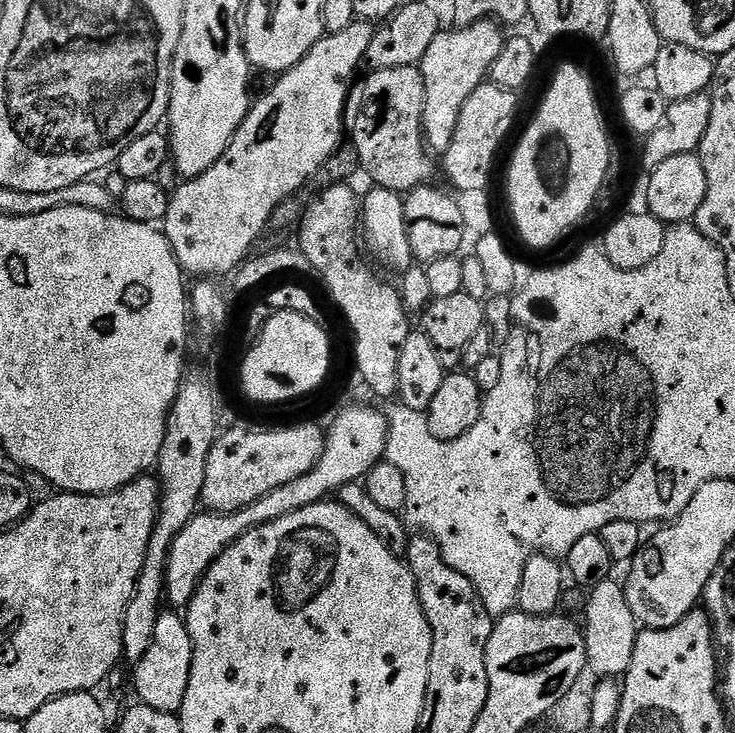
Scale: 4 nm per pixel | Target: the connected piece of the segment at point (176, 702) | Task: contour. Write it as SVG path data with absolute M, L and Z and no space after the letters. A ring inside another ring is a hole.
M176 610L161 611L150 648L134 666L134 682L136 678L136 692L140 695L139 703L150 706L154 710L179 713L182 702L186 698L186 686L190 682L191 669L192 639L187 619Z

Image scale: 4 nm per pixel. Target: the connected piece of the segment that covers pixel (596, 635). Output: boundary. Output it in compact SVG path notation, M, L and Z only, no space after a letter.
M609 578L587 593L588 609L584 612L584 641L588 651L588 668L596 671L600 678L620 678L630 666L638 635L638 625L626 602L624 584Z

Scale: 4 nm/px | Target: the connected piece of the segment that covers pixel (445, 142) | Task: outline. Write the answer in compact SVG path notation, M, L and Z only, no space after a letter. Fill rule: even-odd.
M483 20L465 28L453 27L451 31L441 30L436 35L434 42L430 42L430 50L426 50L418 65L426 90L424 143L432 154L450 150L454 126L458 126L458 114L462 114L466 98L470 98L470 94L474 94L474 90L478 90L478 86L489 79L506 39L505 29L494 20Z

